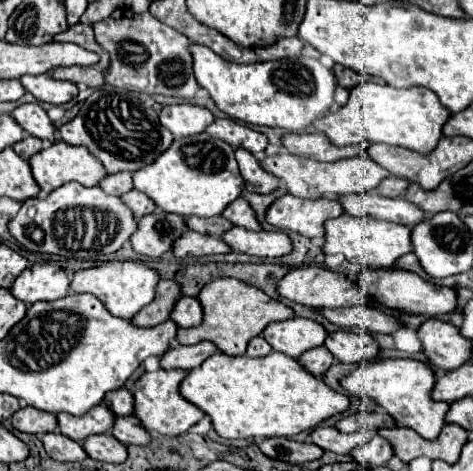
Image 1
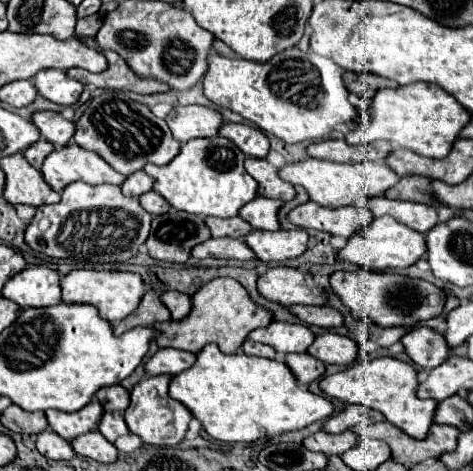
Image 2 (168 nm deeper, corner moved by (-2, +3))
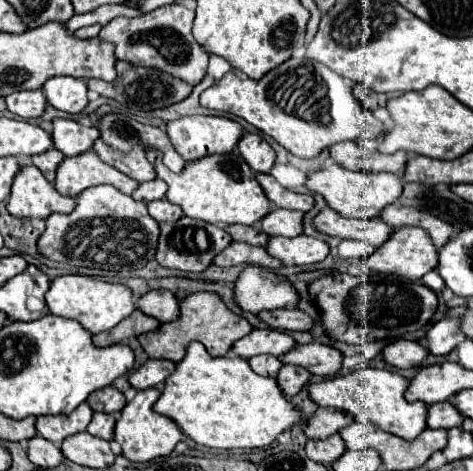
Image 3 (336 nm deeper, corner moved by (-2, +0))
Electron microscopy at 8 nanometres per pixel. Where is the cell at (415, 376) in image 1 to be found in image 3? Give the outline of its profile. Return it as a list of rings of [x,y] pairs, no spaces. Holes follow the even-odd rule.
[[[361,368],[347,376],[335,376],[311,384],[309,396],[319,406],[329,406],[349,412],[359,422],[371,422],[389,434],[395,434],[405,440],[415,440],[415,436],[419,436],[427,428],[427,404],[421,401],[407,402],[403,398],[403,392],[407,388],[409,388],[409,380],[397,372],[379,370],[379,368]]]

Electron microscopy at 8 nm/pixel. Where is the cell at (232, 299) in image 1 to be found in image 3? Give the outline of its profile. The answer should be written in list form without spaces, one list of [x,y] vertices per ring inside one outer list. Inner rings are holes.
[[[215,292],[189,294],[179,304],[179,308],[181,308],[179,320],[161,324],[155,332],[147,332],[147,334],[139,336],[139,342],[145,348],[145,352],[149,354],[149,358],[165,358],[165,360],[181,362],[187,354],[189,342],[193,342],[193,340],[199,340],[211,356],[225,356],[235,340],[247,336],[253,330],[253,326],[243,316],[231,312],[227,308],[227,304],[221,300],[221,296]]]

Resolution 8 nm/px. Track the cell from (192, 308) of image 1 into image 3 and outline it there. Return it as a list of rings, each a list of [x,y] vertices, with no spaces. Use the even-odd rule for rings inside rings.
[[[149,290],[139,300],[139,310],[161,322],[173,322],[179,316],[179,300],[169,290]]]

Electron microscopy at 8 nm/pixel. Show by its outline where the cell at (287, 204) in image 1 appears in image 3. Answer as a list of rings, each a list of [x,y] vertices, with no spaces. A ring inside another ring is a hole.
[[[323,208],[315,218],[313,218],[313,228],[329,234],[329,236],[337,236],[337,238],[347,238],[347,240],[365,240],[369,244],[373,244],[375,248],[379,244],[383,244],[383,240],[387,240],[387,234],[393,230],[391,226],[383,224],[381,218],[345,218],[339,216],[335,210],[331,208]]]

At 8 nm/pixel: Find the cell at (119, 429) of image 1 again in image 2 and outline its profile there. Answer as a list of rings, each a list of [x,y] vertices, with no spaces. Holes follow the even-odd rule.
[[[105,411],[103,413],[103,417],[101,417],[101,421],[99,421],[99,433],[107,439],[107,441],[115,441],[117,437],[121,437],[121,435],[127,435],[129,433],[129,429],[127,429],[127,425],[125,425],[125,421],[123,421],[123,413],[121,411]]]

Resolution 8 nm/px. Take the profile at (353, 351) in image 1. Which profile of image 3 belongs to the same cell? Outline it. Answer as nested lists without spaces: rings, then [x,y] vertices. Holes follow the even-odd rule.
[[[321,342],[295,346],[291,352],[283,354],[279,360],[283,364],[303,366],[317,376],[335,376],[343,366],[343,354],[337,348]]]

